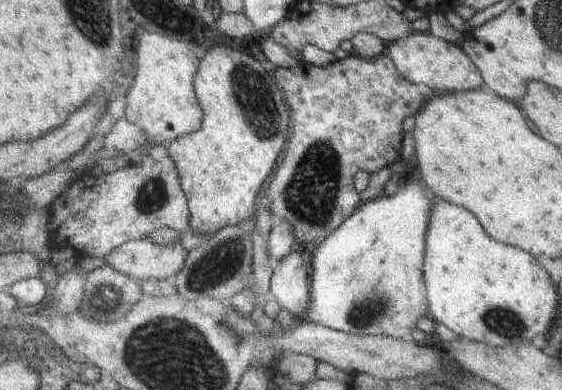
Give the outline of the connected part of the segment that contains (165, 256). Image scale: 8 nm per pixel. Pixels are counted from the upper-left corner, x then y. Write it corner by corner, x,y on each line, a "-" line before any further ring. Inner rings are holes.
148,238
127,242
105,256
104,260
106,266
110,266
114,270
133,278
139,285
142,285
152,279
174,281
177,274
186,266
187,256
188,252
184,250
184,246
180,242
162,246

